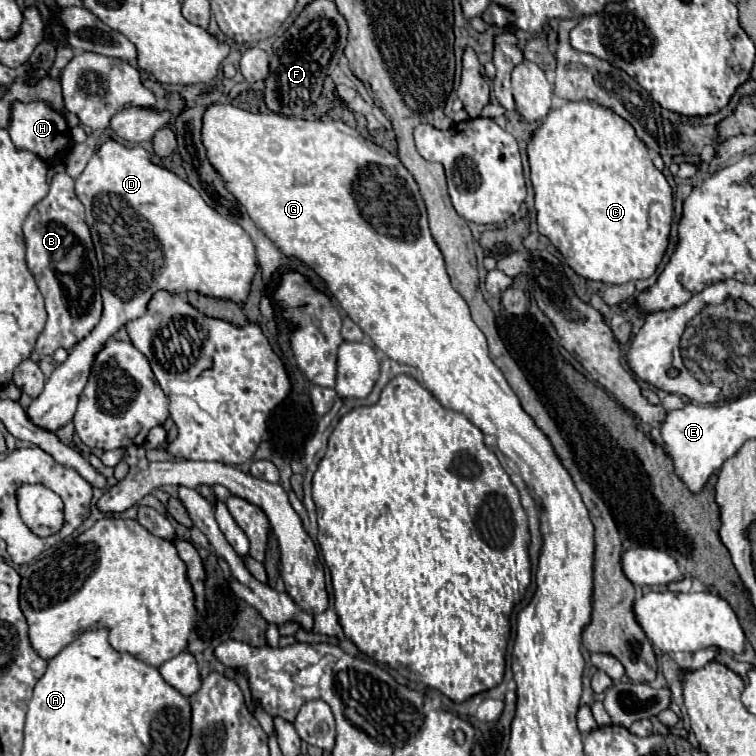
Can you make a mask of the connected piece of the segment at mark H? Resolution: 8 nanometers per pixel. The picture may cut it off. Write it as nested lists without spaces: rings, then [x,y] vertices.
[[[13,101],[7,131],[19,151],[31,151],[47,163],[61,157],[71,145],[71,131],[65,117],[59,111],[55,111],[47,101],[31,101],[31,103]]]

